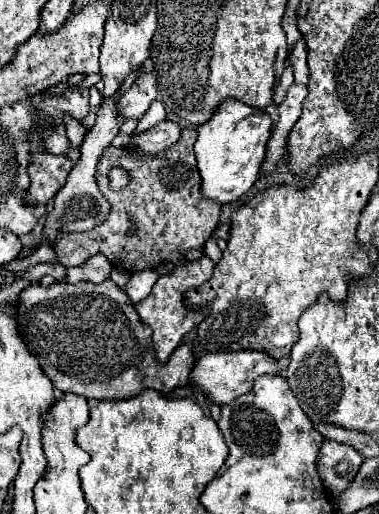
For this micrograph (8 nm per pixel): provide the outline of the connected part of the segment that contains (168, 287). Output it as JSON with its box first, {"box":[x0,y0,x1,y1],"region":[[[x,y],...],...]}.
{"box":[135,256,215,362],"region":[[[203,256],[203,258],[197,260],[197,262],[179,264],[179,266],[175,266],[173,272],[161,276],[161,278],[155,282],[151,294],[149,294],[145,300],[141,300],[141,302],[135,304],[135,310],[139,312],[141,320],[143,320],[145,324],[149,324],[151,330],[153,330],[153,344],[155,344],[155,350],[157,350],[157,358],[159,358],[161,362],[165,362],[165,360],[171,356],[171,352],[181,344],[183,336],[185,336],[187,332],[191,332],[191,330],[199,324],[199,320],[203,320],[203,316],[207,316],[203,310],[189,310],[189,308],[183,304],[183,294],[185,294],[189,288],[201,286],[203,282],[207,282],[207,280],[211,278],[211,274],[213,274],[213,266],[215,266],[215,262],[213,262],[209,256]]]}

